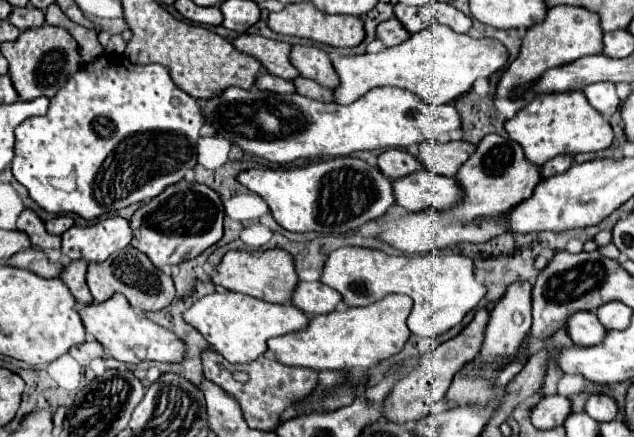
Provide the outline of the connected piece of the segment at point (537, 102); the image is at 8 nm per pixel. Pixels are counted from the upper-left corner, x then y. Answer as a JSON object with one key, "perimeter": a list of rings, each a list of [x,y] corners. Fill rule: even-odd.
{"perimeter":[[[581,90],[537,94],[523,110],[515,114],[515,118],[505,122],[505,130],[513,142],[521,144],[525,158],[537,166],[559,154],[575,156],[583,152],[599,152],[609,148],[613,142],[613,130],[609,122],[589,106]]]}

